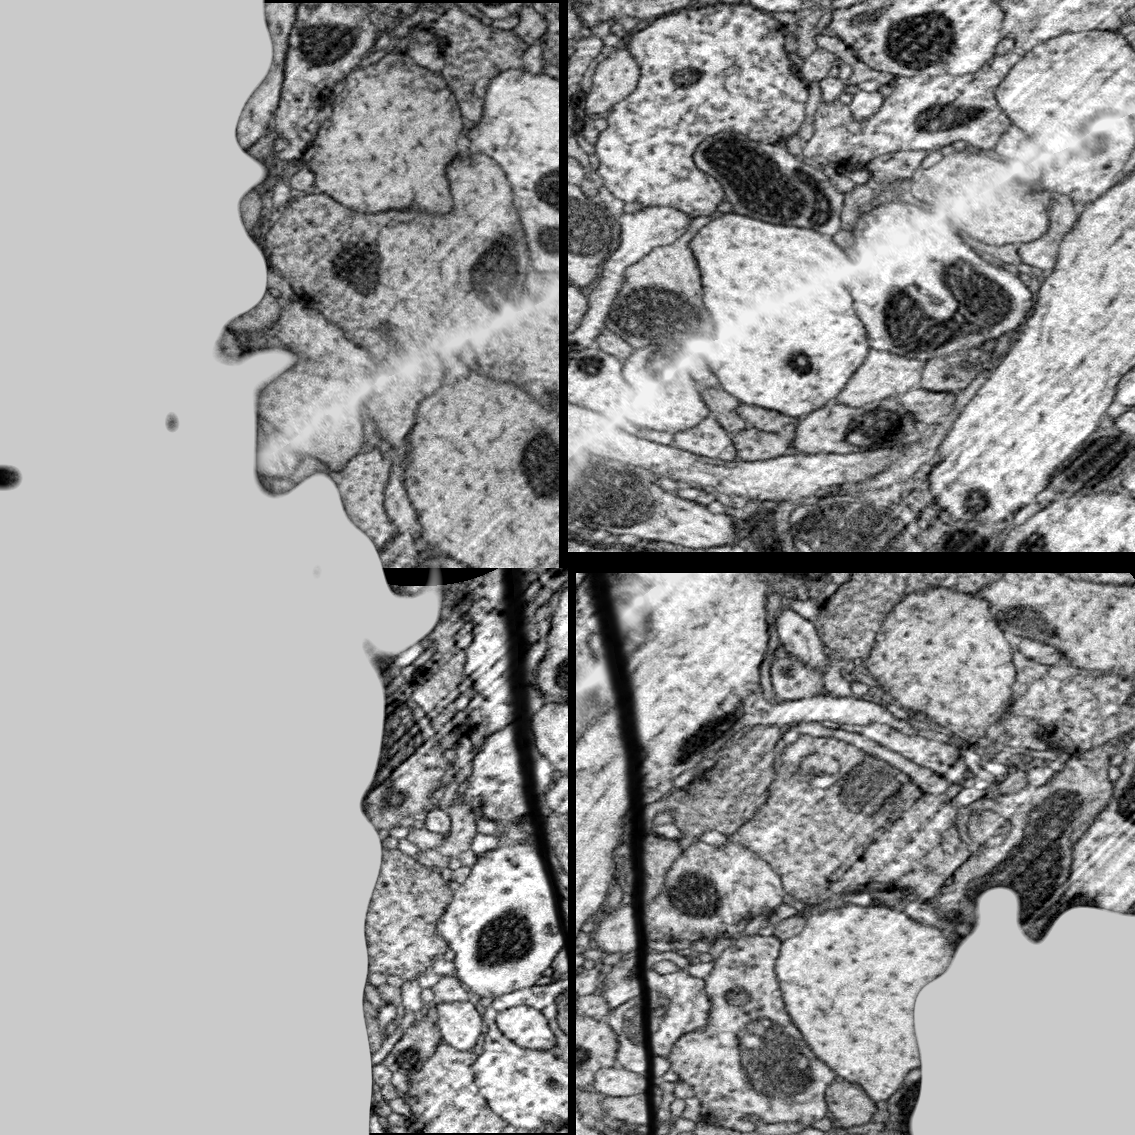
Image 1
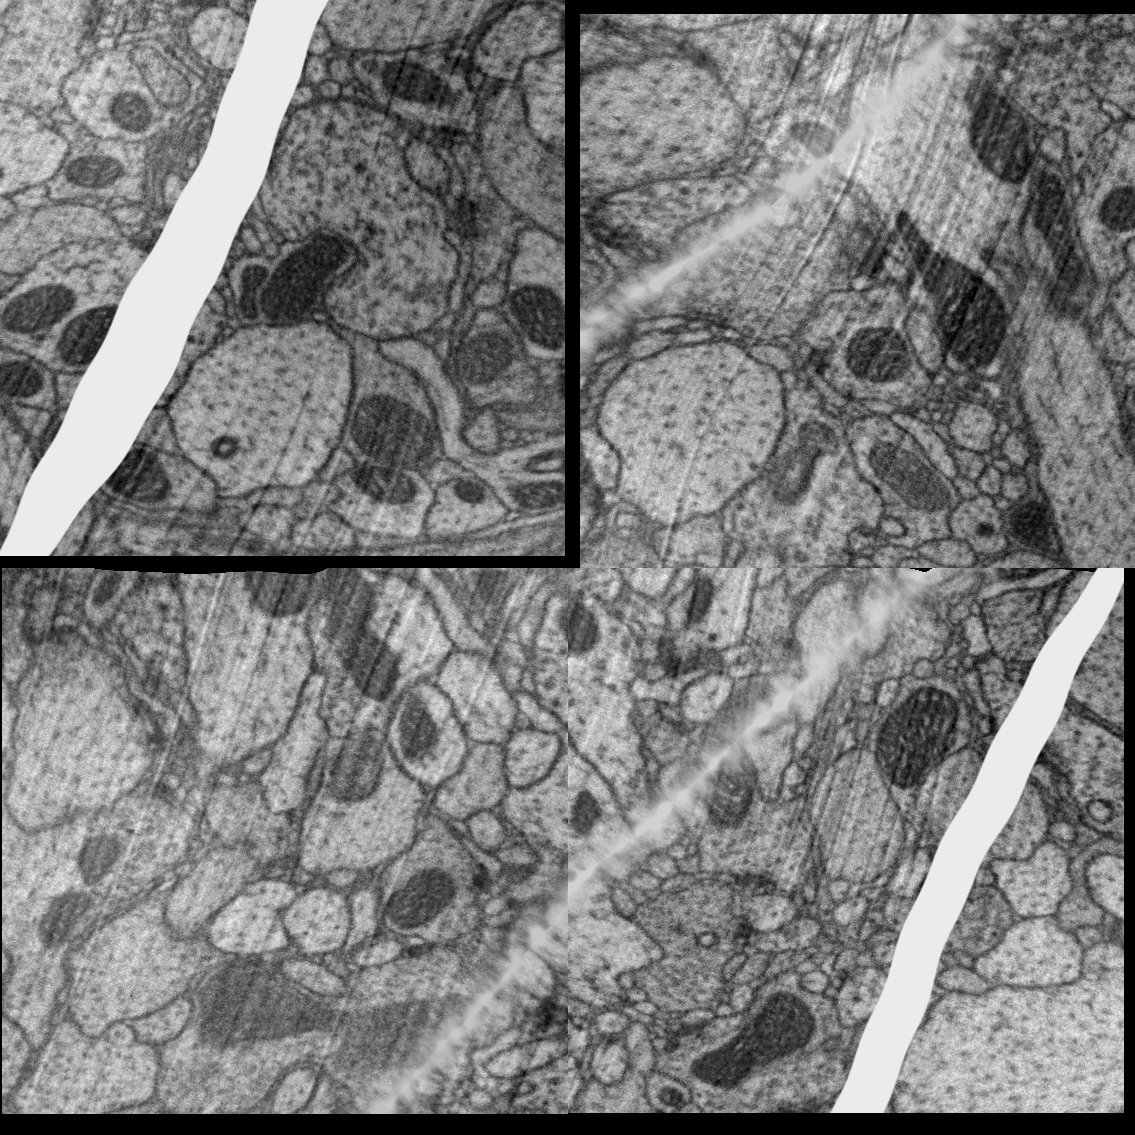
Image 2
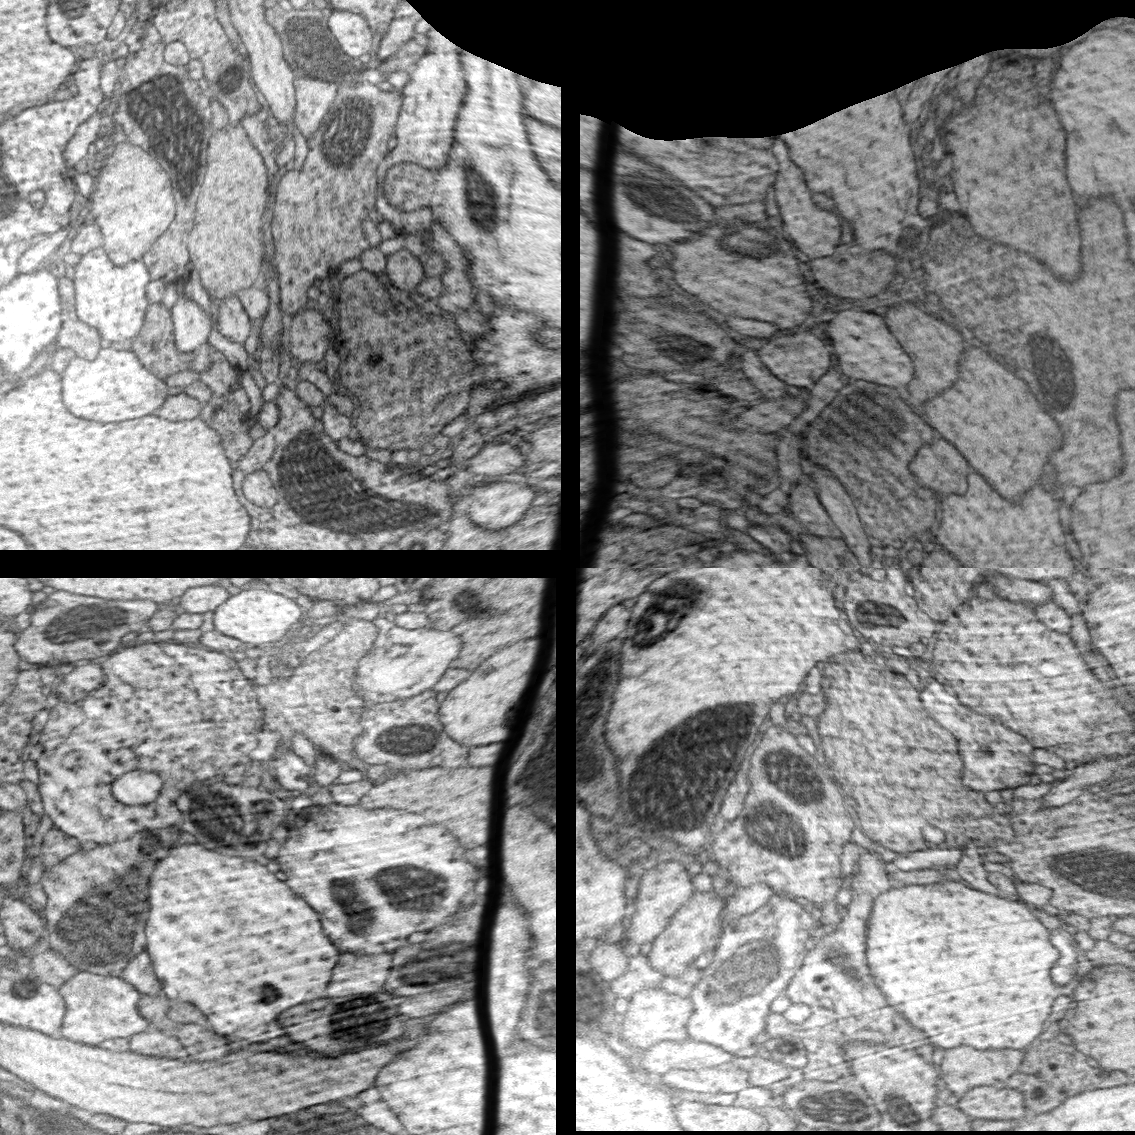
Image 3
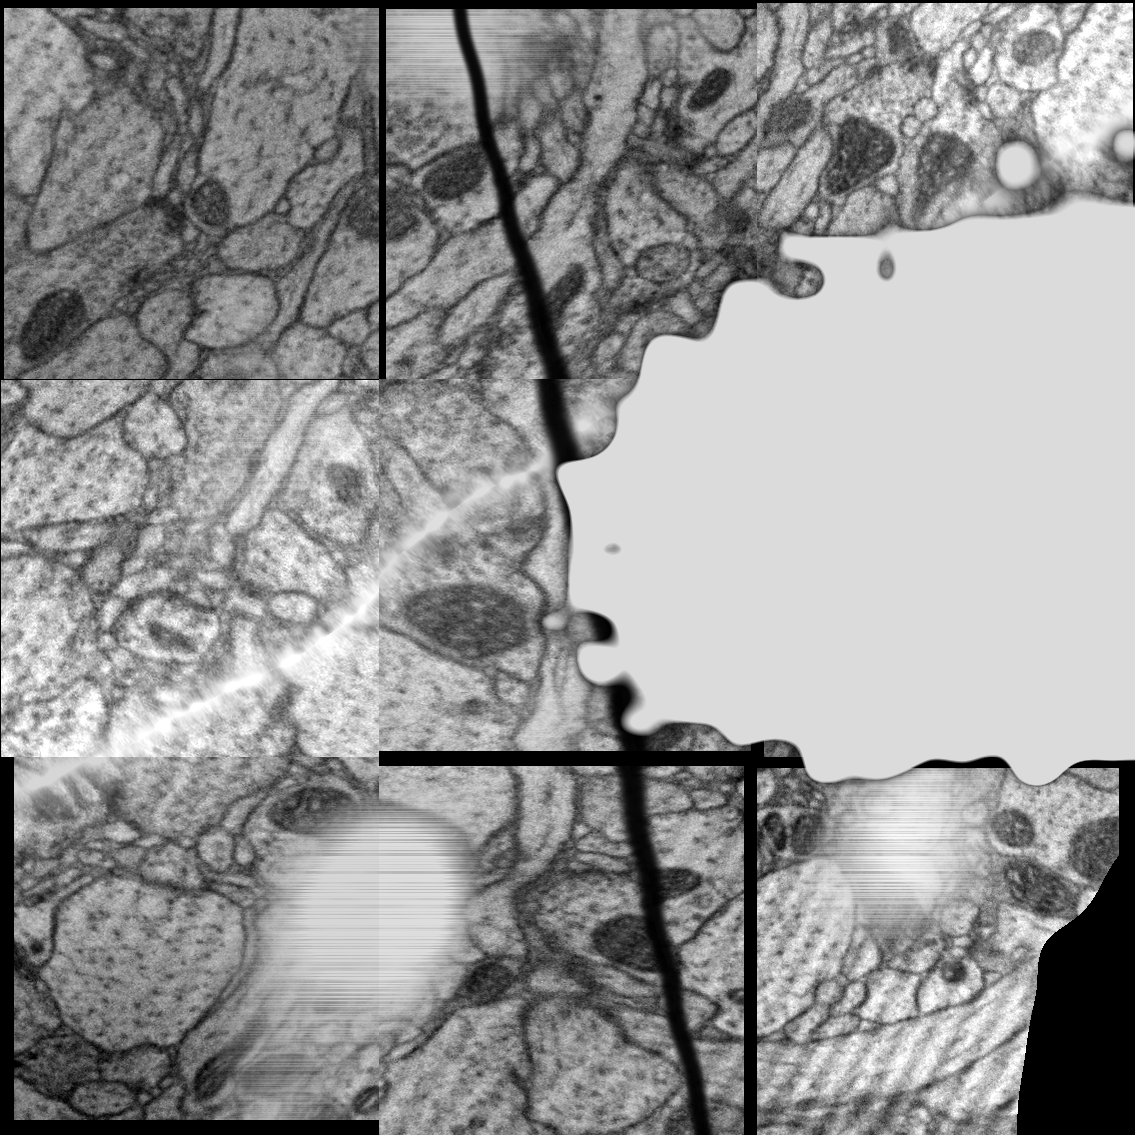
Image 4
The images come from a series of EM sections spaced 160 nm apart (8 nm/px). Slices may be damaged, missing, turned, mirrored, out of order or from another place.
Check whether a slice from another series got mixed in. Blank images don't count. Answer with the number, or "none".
none

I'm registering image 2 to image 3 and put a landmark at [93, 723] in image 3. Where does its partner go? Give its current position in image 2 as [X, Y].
[407, 208]

